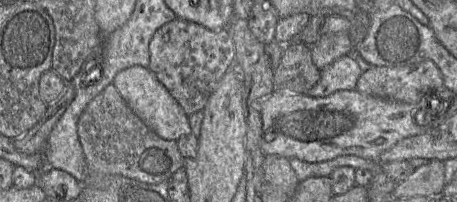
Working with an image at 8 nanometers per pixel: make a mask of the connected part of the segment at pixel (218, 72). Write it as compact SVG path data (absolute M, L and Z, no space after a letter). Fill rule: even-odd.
M178 17L156 30L149 50L148 68L188 116L204 109L225 73L236 62L235 44L228 27L211 30Z

